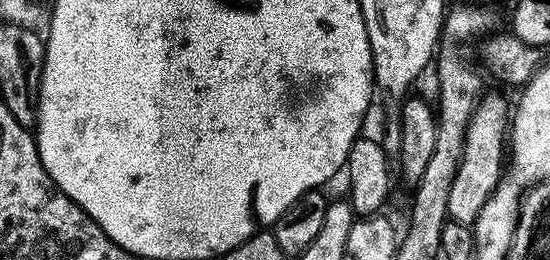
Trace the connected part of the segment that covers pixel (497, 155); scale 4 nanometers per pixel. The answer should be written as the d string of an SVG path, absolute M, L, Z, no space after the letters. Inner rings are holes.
M488 92L477 102L465 129L465 145L464 151L461 152L460 165L448 191L448 213L456 224L473 224L483 203L500 184L505 163L503 139L505 137L506 140L507 137L508 121L509 106L507 107L506 101L499 94Z

